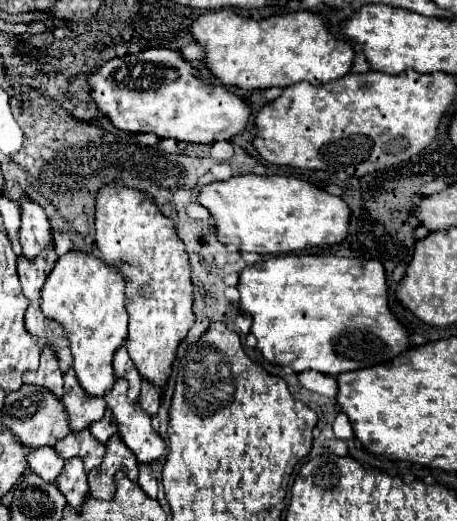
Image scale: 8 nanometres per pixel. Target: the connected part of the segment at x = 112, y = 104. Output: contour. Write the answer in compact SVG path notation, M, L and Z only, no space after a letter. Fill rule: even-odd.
M155 47L135 55L109 59L87 77L87 83L97 109L111 121L111 125L127 133L155 133L161 139L175 139L185 143L229 141L233 135L245 129L251 115L249 105L241 97L233 95L227 87L219 83L199 79L199 73L177 51L171 49Z

